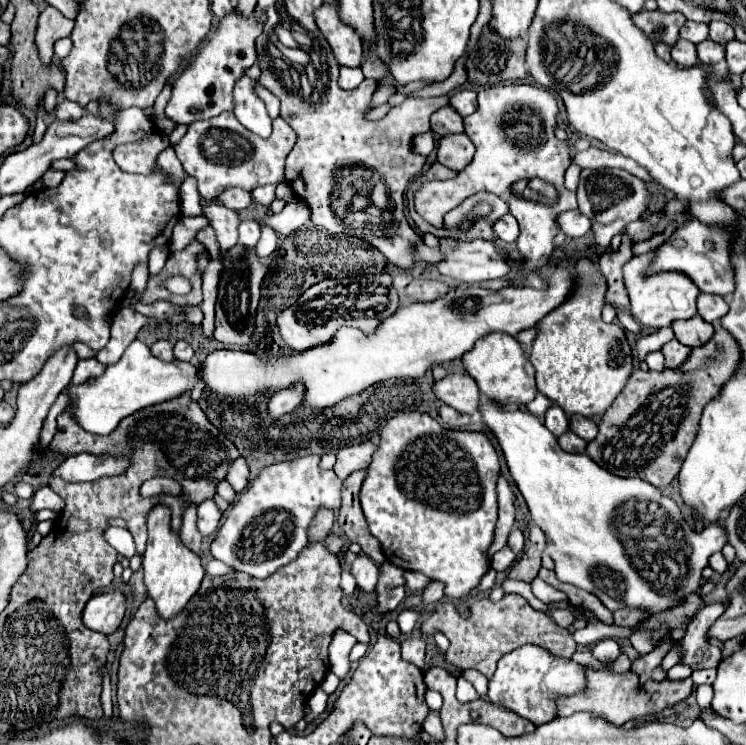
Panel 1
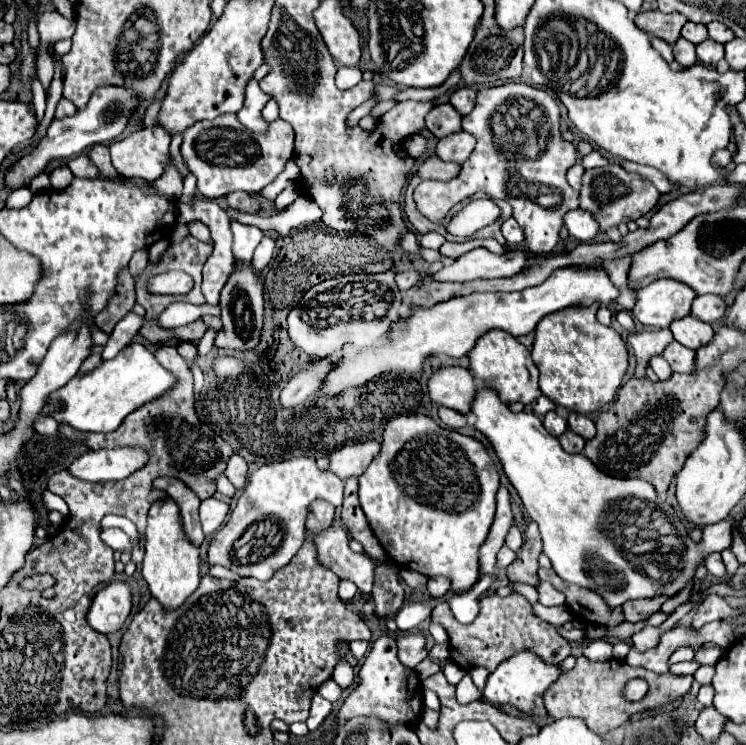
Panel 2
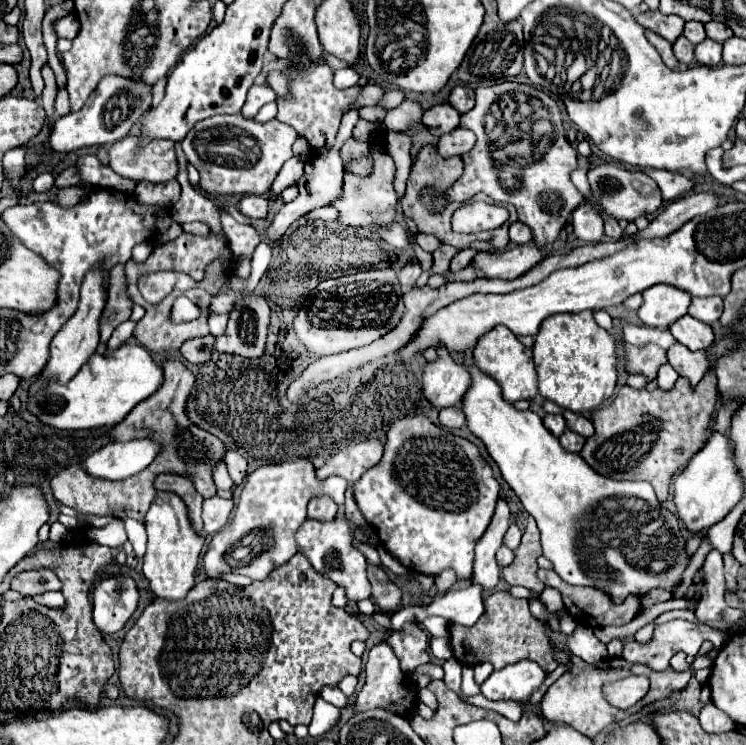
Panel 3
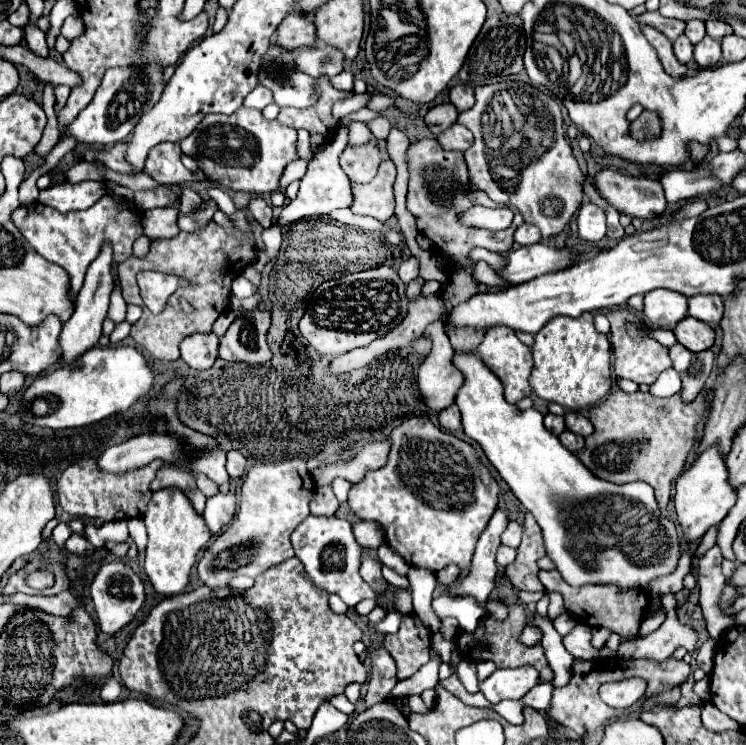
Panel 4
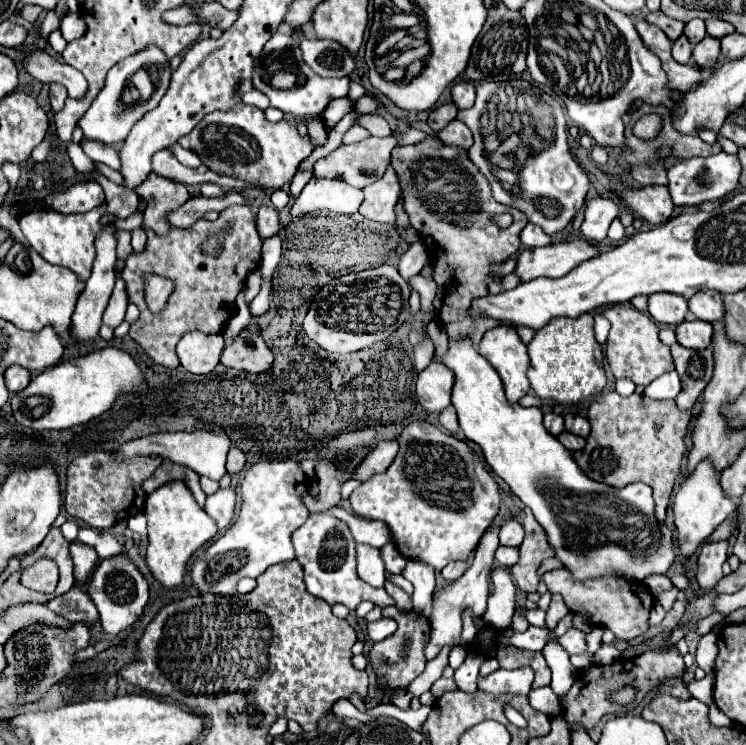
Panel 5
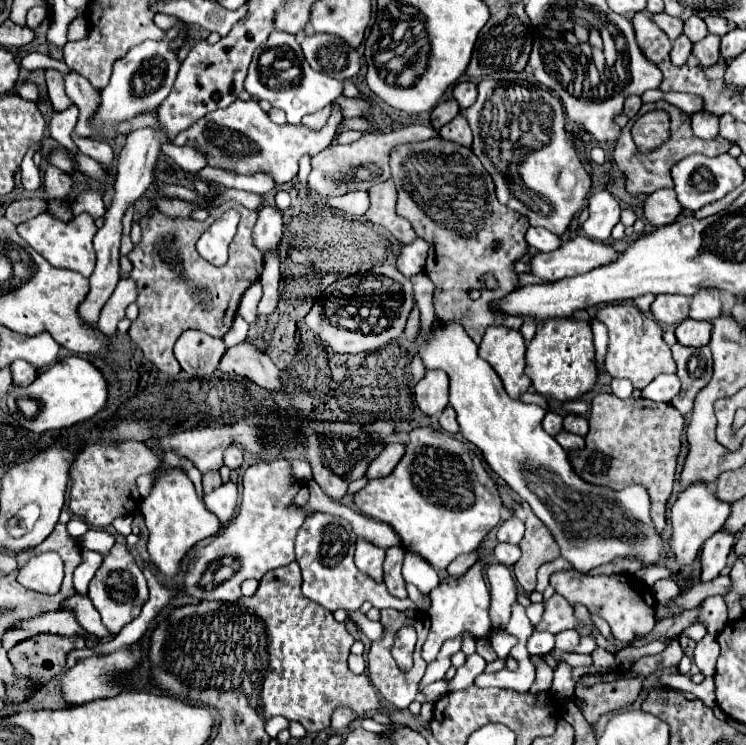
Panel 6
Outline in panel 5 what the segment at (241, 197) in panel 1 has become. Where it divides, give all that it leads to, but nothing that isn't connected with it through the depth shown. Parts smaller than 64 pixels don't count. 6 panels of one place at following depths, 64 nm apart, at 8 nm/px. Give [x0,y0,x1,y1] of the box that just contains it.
[258,206,278,238]

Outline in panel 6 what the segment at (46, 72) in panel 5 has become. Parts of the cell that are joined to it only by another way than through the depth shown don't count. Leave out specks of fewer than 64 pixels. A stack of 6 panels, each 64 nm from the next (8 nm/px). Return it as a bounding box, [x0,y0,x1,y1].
[64,70,98,136]

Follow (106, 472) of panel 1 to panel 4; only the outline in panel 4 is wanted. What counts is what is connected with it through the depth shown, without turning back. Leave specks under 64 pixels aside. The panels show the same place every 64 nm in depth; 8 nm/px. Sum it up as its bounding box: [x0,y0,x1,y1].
[96,434,180,474]

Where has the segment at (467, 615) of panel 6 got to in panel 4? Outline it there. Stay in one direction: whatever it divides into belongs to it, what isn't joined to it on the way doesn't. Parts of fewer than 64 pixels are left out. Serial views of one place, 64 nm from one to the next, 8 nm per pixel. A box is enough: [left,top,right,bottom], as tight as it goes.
[440,508,508,640]

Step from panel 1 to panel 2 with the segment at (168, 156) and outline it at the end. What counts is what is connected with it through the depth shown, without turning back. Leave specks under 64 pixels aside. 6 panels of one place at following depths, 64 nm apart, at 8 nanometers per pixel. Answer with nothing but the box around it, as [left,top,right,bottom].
[152,158,182,202]

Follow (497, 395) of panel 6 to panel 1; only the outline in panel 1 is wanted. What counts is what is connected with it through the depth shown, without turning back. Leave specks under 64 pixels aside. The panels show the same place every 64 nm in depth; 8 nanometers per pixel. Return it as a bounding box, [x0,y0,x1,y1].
[480,402,726,616]

